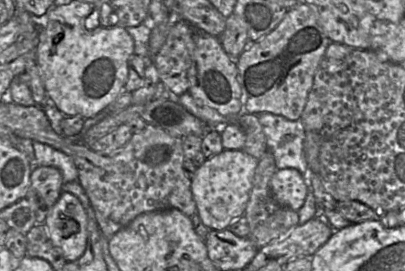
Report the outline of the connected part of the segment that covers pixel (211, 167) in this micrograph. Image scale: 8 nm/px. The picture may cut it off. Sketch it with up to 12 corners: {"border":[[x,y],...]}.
{"border":[[224,149],[191,177],[213,230],[244,216],[258,162]]}

